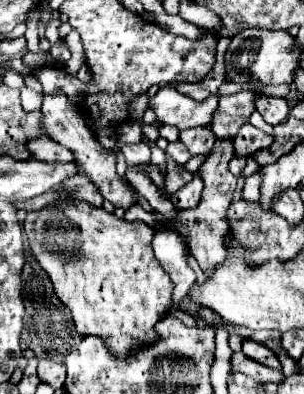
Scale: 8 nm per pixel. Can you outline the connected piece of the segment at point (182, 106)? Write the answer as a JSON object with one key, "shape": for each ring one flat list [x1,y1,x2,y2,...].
{"shape":[[167,85,157,91,157,95,149,101,149,107,155,111,161,123,173,125,177,129,189,129,211,123,217,109,217,99,219,97,213,95,203,101,195,101,189,95,179,93,175,87]]}

